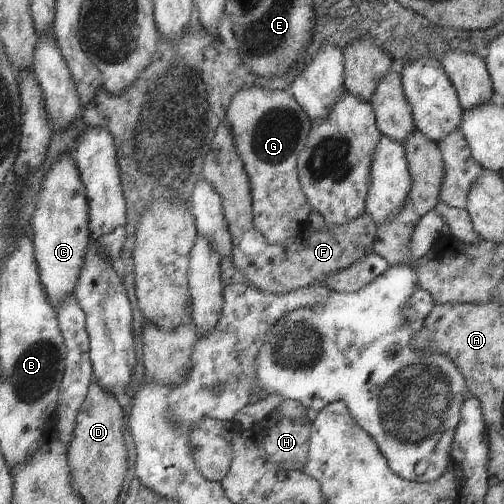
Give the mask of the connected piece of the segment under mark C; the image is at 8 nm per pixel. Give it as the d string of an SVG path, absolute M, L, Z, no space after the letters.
M67 152L47 172L31 222L41 282L44 283L49 302L56 310L61 308L61 302L76 294L77 282L80 282L81 268L91 245L92 216L89 215L89 210L88 191L81 180L77 160L73 153Z

